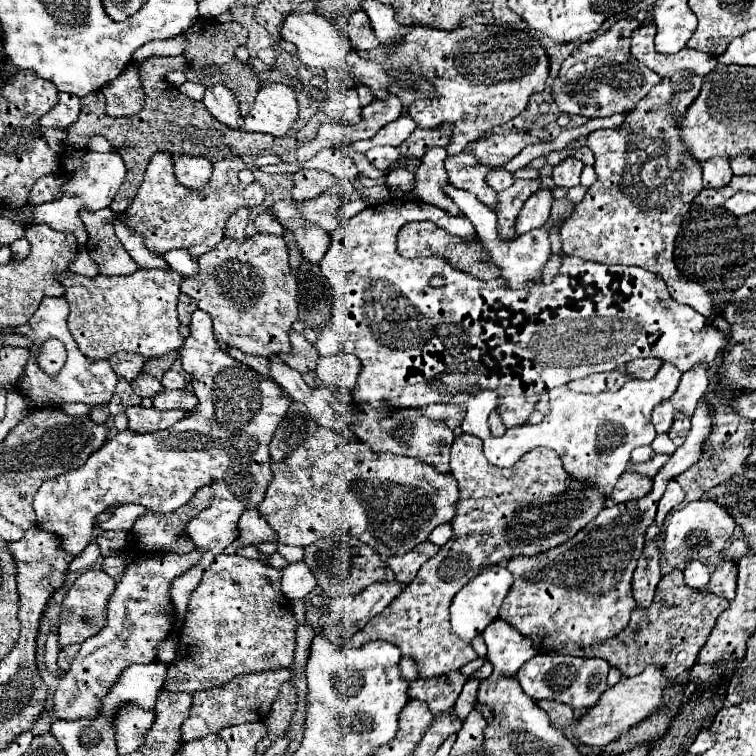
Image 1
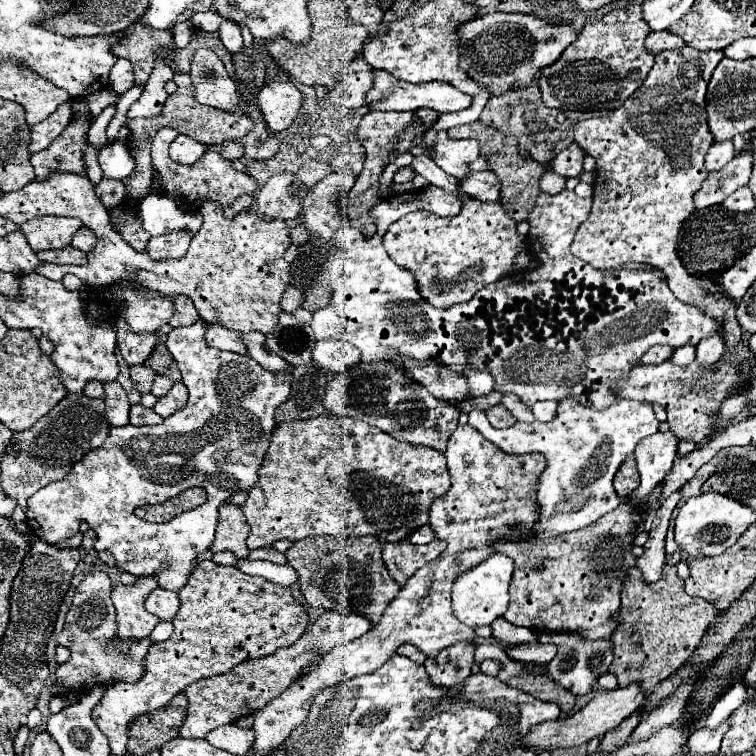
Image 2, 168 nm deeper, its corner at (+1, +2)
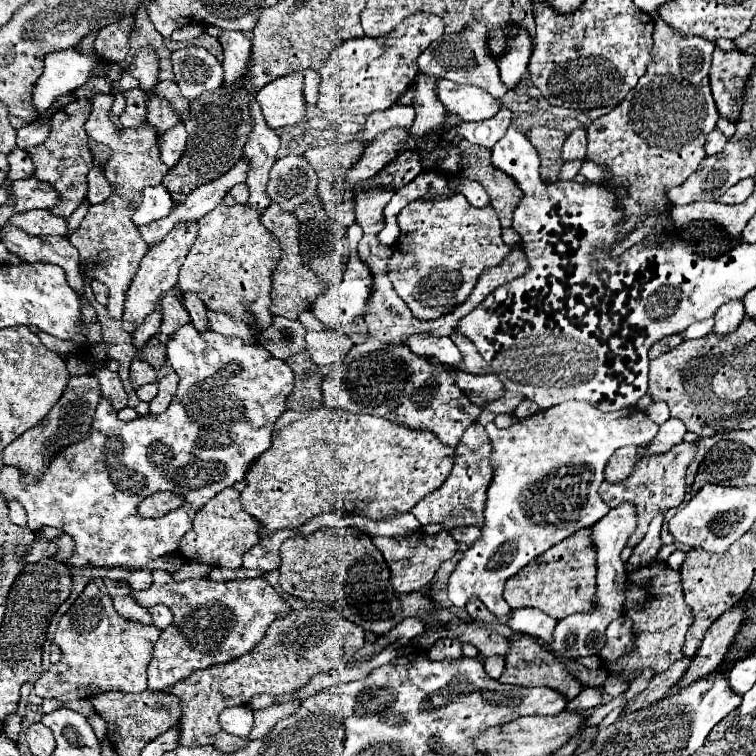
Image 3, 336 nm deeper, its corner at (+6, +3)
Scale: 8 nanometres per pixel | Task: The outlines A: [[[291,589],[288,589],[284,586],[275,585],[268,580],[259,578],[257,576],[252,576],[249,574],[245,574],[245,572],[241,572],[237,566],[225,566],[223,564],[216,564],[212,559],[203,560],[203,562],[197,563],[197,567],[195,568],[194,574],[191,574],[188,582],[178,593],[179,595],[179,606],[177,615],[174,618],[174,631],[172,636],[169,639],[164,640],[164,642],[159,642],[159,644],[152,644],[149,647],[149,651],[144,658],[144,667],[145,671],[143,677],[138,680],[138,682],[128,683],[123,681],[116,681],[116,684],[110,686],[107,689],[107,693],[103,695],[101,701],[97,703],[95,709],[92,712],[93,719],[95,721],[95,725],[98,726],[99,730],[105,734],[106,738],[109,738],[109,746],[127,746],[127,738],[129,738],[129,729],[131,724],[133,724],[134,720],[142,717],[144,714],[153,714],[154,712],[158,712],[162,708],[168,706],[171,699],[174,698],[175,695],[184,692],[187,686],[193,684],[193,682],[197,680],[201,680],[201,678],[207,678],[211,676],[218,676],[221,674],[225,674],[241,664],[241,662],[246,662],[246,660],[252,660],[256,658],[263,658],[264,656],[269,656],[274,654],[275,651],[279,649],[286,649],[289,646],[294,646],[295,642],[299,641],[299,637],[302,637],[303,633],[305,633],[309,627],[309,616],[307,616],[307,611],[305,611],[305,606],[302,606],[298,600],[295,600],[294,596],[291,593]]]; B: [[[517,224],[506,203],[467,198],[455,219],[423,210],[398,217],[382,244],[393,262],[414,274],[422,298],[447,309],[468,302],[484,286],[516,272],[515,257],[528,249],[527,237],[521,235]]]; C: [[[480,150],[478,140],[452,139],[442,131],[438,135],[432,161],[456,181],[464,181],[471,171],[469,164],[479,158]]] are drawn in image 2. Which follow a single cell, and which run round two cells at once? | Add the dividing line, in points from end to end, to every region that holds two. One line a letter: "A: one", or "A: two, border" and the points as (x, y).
A: one
B: one
C: one

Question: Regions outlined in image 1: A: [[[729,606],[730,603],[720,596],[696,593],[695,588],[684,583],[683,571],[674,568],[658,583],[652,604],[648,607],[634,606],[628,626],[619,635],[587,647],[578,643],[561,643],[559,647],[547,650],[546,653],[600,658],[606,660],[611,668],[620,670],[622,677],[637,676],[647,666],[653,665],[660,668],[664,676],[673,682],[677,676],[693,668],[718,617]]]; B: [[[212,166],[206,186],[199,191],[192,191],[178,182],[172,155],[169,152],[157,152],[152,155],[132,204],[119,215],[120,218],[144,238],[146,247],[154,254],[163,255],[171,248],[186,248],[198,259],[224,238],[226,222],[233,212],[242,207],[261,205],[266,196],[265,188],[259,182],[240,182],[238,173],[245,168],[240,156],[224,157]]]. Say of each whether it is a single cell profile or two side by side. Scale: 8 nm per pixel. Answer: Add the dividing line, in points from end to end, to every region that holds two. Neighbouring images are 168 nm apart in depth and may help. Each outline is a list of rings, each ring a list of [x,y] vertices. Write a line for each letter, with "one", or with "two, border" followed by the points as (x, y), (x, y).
A: one
B: one

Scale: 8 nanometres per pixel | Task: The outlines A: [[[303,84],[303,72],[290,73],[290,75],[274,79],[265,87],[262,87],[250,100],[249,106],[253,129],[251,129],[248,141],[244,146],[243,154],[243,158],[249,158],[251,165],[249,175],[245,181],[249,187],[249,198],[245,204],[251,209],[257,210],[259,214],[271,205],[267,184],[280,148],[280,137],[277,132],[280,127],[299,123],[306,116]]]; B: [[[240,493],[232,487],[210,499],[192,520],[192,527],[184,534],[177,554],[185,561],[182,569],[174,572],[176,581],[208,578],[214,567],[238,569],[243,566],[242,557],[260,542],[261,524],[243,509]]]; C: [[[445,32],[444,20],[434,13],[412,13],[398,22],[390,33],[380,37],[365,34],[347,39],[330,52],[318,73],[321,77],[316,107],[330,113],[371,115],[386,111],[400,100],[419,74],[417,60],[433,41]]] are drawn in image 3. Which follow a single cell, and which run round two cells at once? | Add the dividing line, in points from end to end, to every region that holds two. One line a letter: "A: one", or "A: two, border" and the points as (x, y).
A: two, border (255, 96), (254, 100), (259, 106), (263, 119), (271, 128), (277, 131)
B: two, border (185, 562), (202, 562), (213, 567)
C: one

